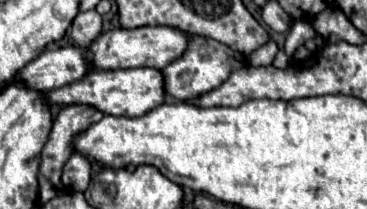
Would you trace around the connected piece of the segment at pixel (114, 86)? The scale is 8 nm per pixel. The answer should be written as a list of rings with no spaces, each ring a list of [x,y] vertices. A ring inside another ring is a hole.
[[[126,68],[126,70],[92,70],[80,82],[48,92],[50,104],[92,104],[112,116],[142,116],[164,102],[164,74],[156,68]]]

